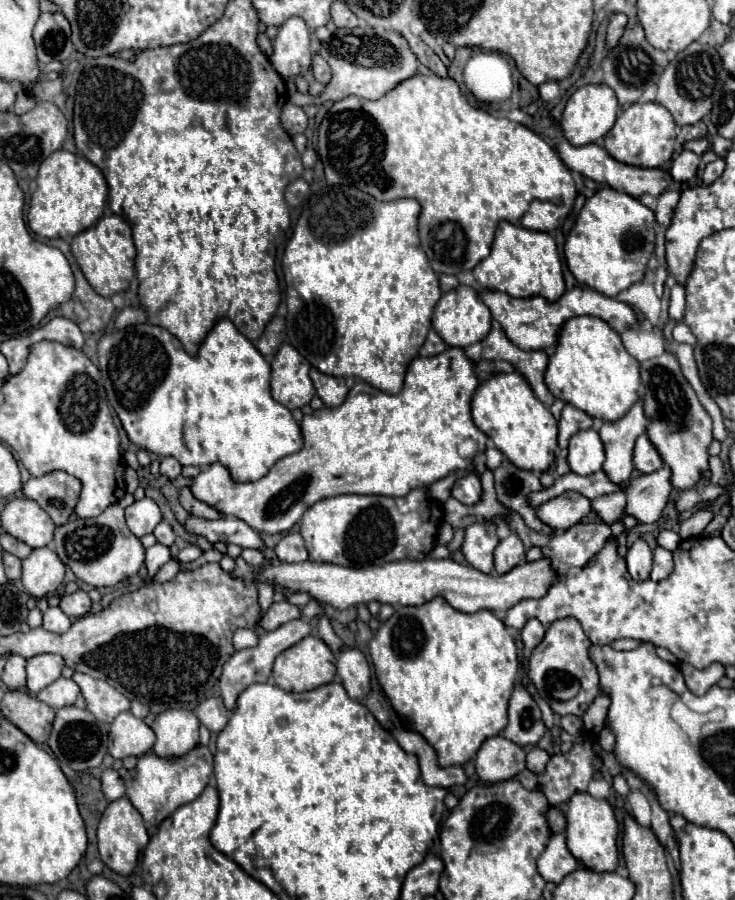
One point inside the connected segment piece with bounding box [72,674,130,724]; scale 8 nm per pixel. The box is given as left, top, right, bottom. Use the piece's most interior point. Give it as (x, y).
(102, 700)

